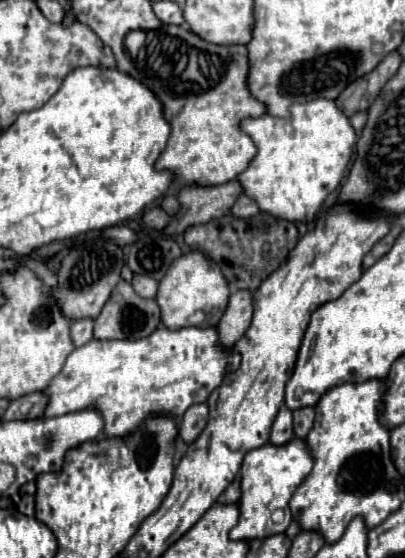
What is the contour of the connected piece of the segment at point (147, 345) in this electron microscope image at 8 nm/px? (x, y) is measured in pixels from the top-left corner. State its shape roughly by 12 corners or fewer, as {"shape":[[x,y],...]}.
{"shape":[[216,328],[90,340],[42,416],[94,406],[108,438],[182,418],[238,354]]}

